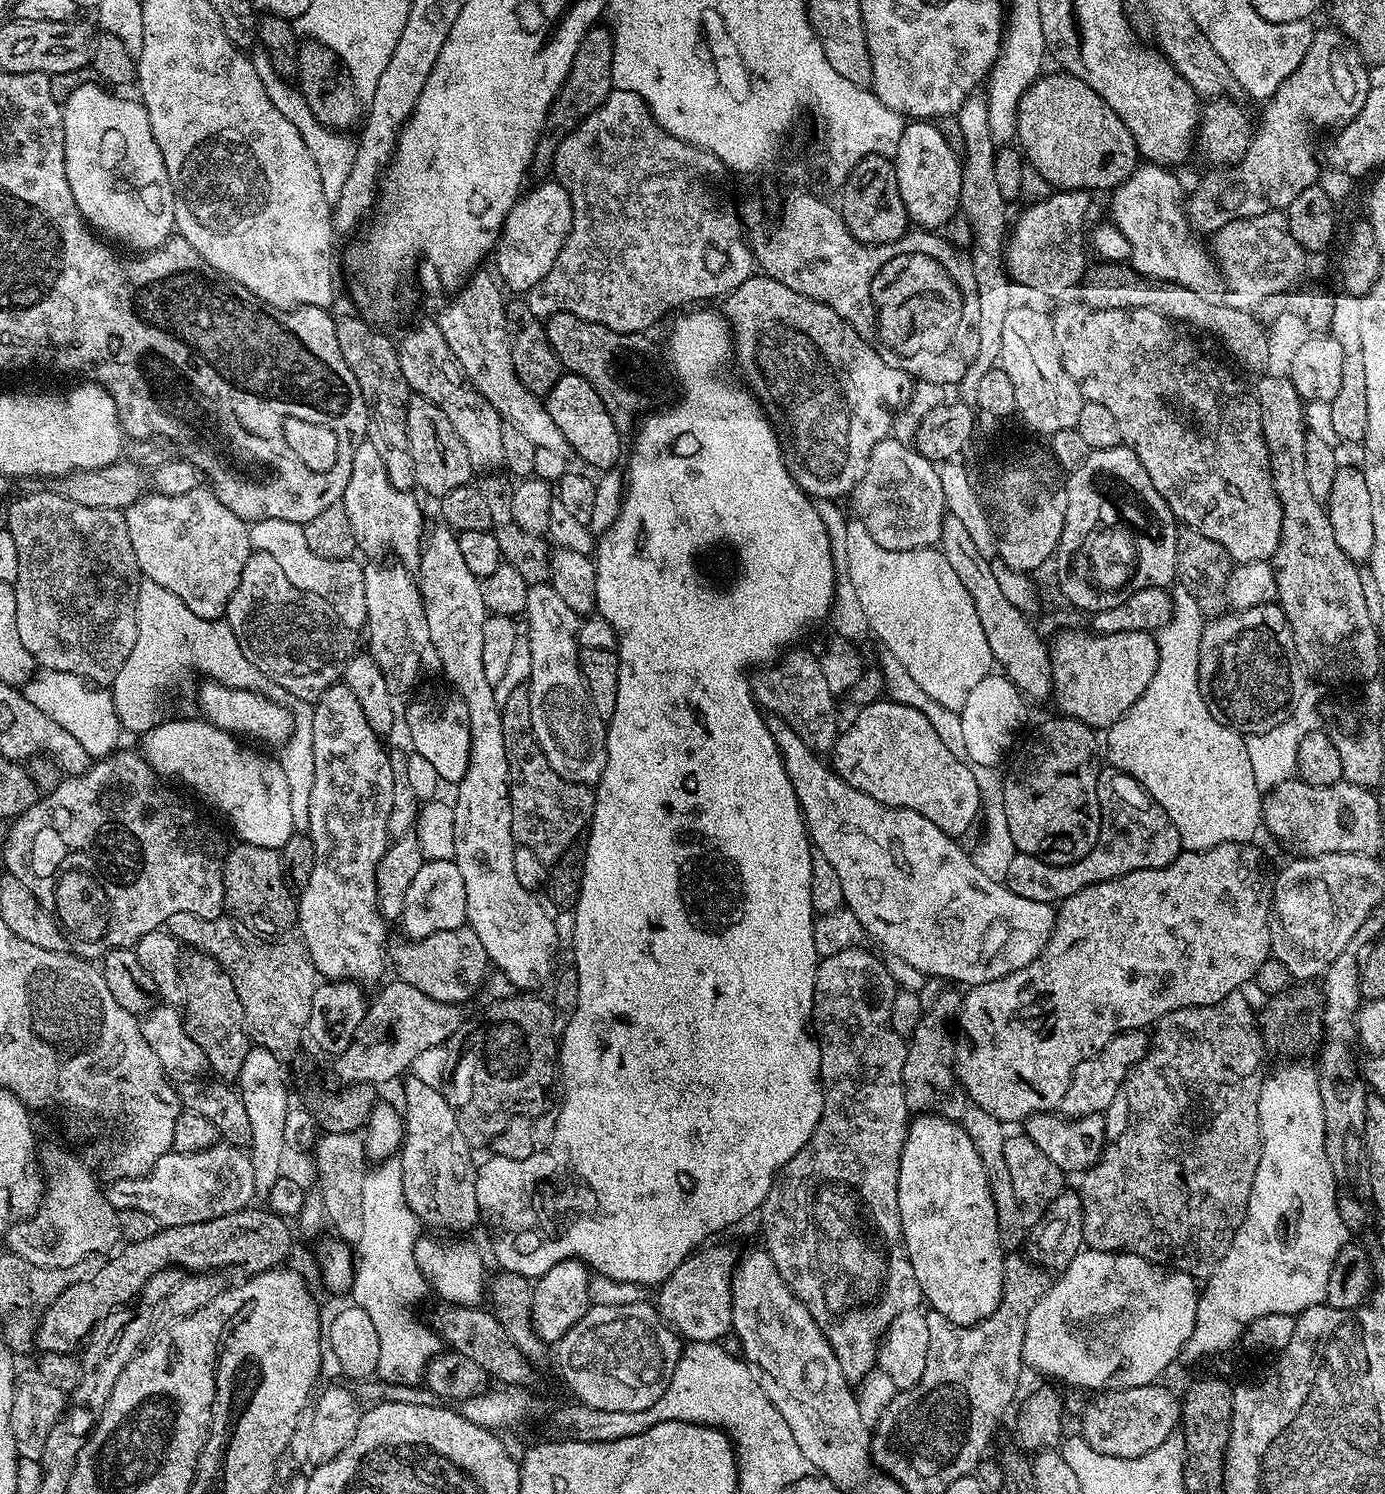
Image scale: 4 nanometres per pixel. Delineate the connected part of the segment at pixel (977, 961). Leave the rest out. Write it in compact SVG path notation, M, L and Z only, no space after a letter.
M769 715L766 723L784 759L786 774L804 812L804 822L815 851L820 852L838 870L844 904L858 918L865 933L889 952L889 957L914 966L925 978L941 982L961 980L964 986L994 982L1014 970L1030 966L1044 953L1044 947L1056 925L1057 909L1014 894L1007 884L986 878L972 861L930 818L914 810L892 808L850 786L812 748L788 728L785 720Z

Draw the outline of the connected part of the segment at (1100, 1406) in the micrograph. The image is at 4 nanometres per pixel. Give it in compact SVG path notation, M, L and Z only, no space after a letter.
M1153 1382L1146 1386L1104 1390L1084 1412L1080 1420L1079 1435L1098 1454L1110 1454L1114 1458L1138 1458L1158 1450L1177 1431L1181 1401L1163 1388L1163 1383Z

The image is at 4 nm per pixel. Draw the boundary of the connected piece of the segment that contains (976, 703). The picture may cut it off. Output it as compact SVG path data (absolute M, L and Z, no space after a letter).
M991 672L970 690L966 705L961 708L963 740L967 759L974 765L997 767L1004 754L1011 748L1016 736L1028 718L1028 702L1008 677Z

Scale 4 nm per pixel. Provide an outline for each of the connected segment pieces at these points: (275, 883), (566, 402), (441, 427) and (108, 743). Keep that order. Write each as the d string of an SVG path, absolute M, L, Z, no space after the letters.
M237 848L224 865L224 907L247 928L265 937L276 938L298 920L298 900L284 875L281 853L274 848Z
M571 374L561 375L560 380L547 394L546 405L564 438L569 442L571 451L580 455L586 463L597 470L615 469L620 463L620 440L622 434L614 426L614 418L602 406L602 398L586 378Z
M415 394L409 395L406 426L408 441L412 444L414 478L419 491L429 492L433 498L439 498L450 494L450 490L458 490L458 486L467 484L473 479L471 476L474 475L474 469L470 462L470 454L466 454L462 438L454 434L450 418L442 414L437 404Z
M39 669L33 673L22 691L31 704L78 739L91 757L106 757L119 747L118 740L122 737L120 719L107 689L90 687L79 676L64 671Z

